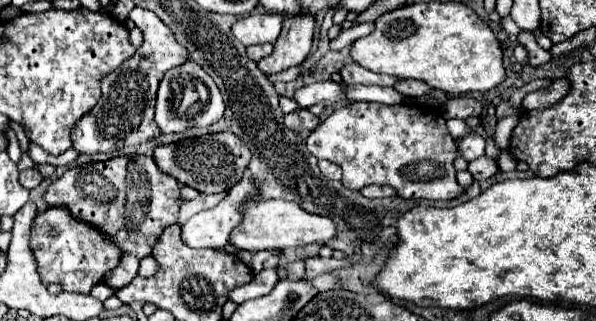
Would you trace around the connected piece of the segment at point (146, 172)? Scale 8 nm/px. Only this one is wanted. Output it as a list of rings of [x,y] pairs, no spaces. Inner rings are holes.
[[[134,155],[72,167],[46,189],[42,199],[48,207],[66,207],[74,219],[98,229],[122,249],[122,261],[102,281],[112,289],[122,289],[138,275],[140,259],[152,253],[162,231],[178,221],[180,187],[174,177],[158,169],[152,157]]]

